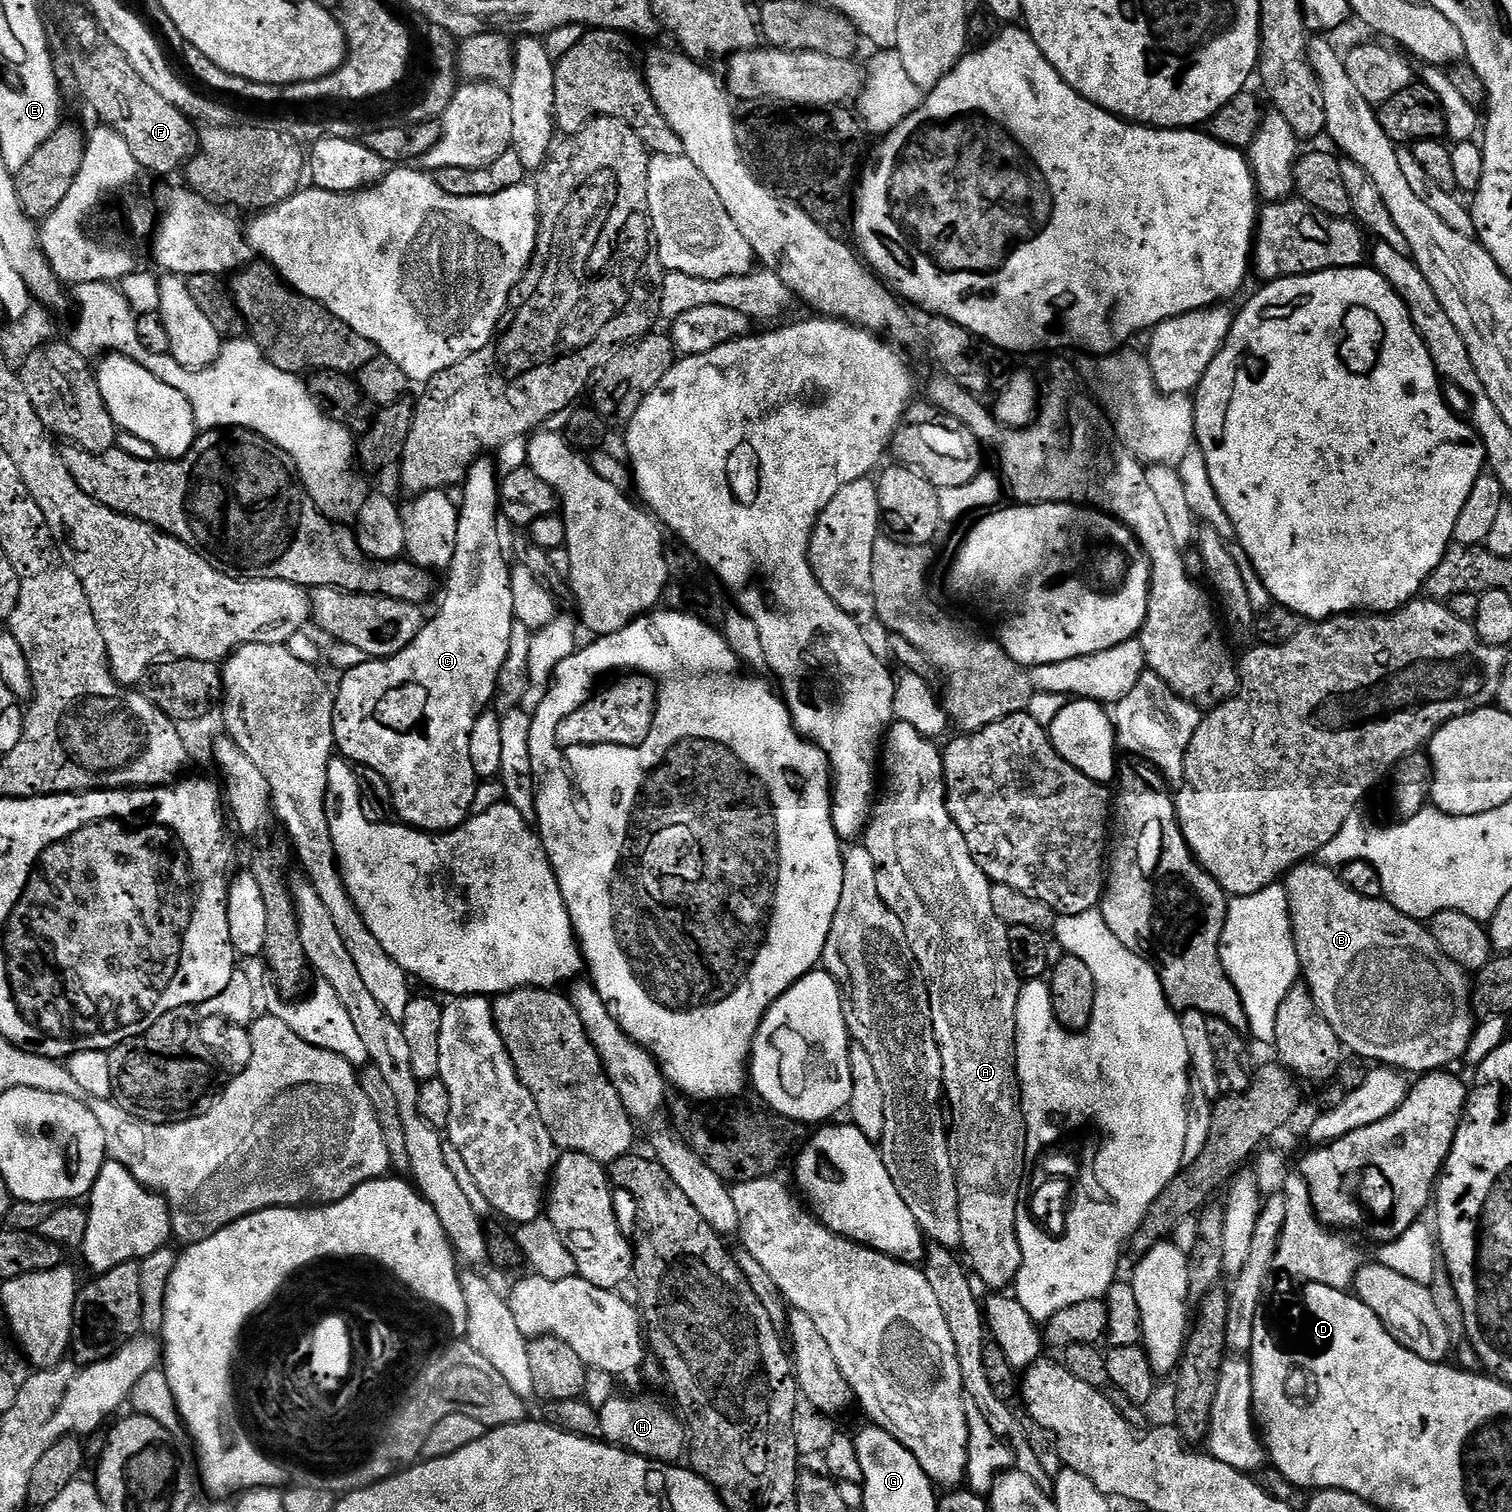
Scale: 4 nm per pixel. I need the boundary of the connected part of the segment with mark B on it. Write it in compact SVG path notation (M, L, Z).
M1316 862L1297 864L1286 876L1290 918L1292 919L1292 937L1298 950L1298 962L1303 983L1307 984L1308 989L1312 992L1312 997L1322 1014L1322 1018L1326 1018L1326 1022L1330 1022L1330 1026L1334 1026L1334 1034L1338 1034L1341 1044L1349 1053L1357 1052L1364 1060L1376 1060L1372 1062L1399 1070L1404 1074L1409 1074L1408 1072L1416 1072L1415 1074L1438 1072L1452 1066L1448 1064L1454 1063L1455 1060L1462 1059L1472 1044L1472 1031L1476 1028L1476 1020L1472 1017L1472 1012L1474 1013L1474 984L1469 973L1465 972L1462 966L1454 963L1440 949L1431 931L1421 921L1402 914L1393 904L1383 898L1375 900L1374 898L1362 898L1362 894L1354 894L1354 890L1350 890L1350 886L1346 886L1346 882L1341 880L1339 875L1327 864L1323 862L1312 863Z

